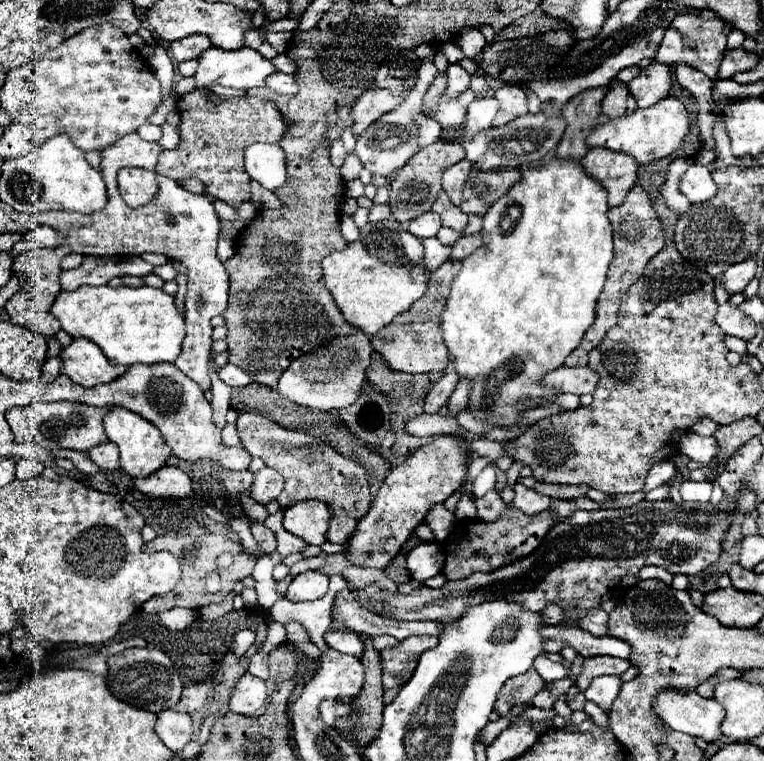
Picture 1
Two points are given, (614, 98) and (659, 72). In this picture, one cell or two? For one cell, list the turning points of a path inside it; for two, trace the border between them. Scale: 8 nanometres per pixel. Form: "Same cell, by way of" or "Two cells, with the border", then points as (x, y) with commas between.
Two cells, with the border (627, 84), (629, 91), (631, 92), (631, 95), (635, 98), (638, 108)

